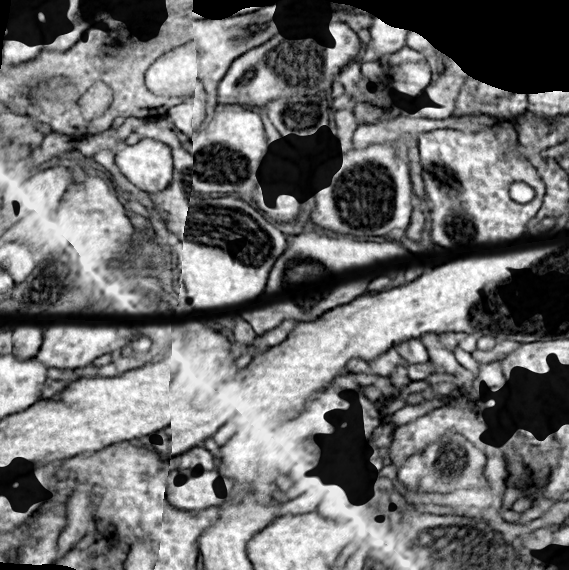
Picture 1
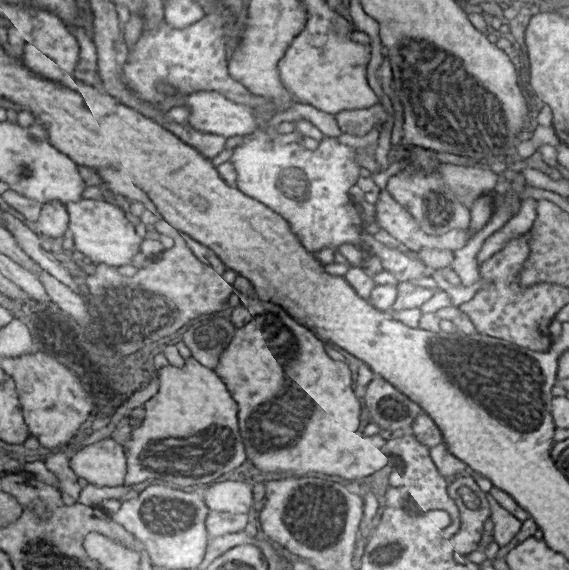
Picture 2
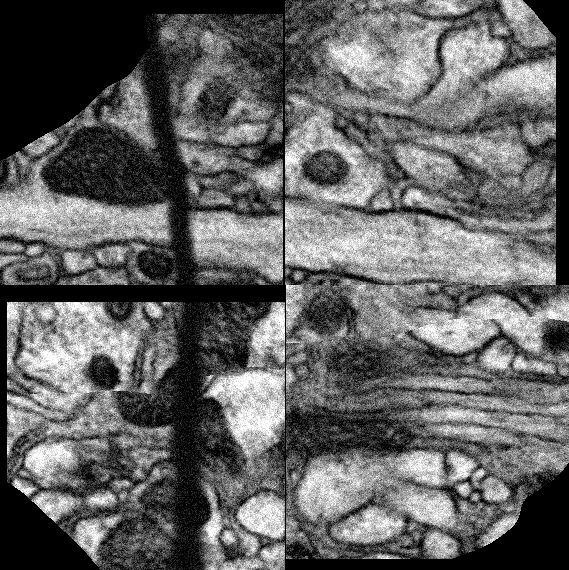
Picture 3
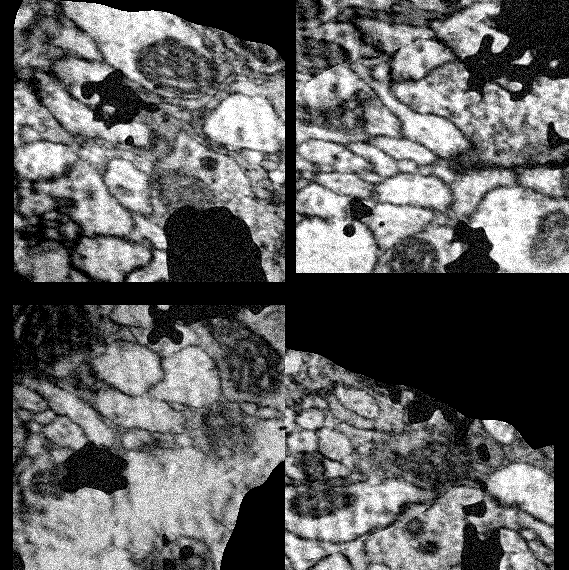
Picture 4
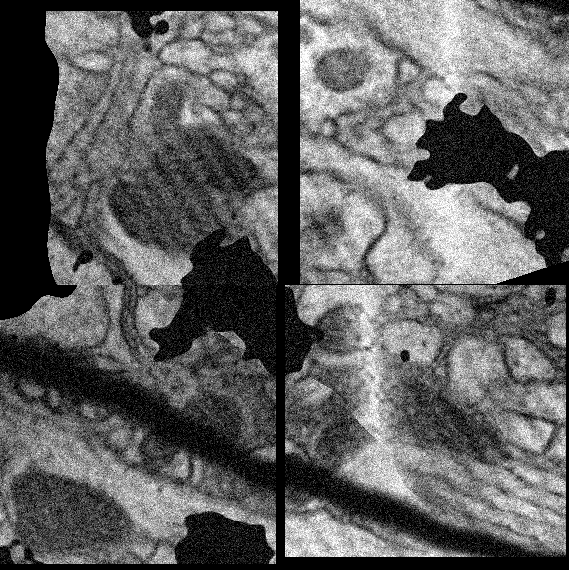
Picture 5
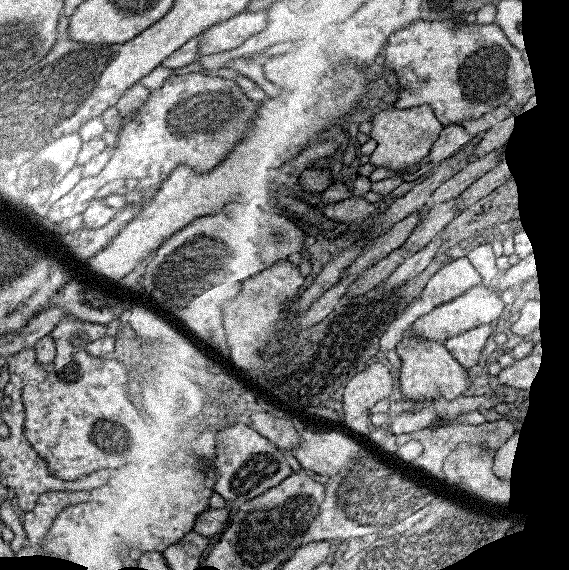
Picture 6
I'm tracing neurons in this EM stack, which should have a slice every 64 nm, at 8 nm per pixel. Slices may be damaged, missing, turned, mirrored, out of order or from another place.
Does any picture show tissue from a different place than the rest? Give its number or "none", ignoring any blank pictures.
4

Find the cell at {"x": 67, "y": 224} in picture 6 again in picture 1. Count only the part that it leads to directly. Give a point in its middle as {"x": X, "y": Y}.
{"x": 412, "y": 349}

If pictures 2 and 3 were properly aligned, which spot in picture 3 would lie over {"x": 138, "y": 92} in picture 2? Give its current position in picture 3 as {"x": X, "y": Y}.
{"x": 507, "y": 214}

